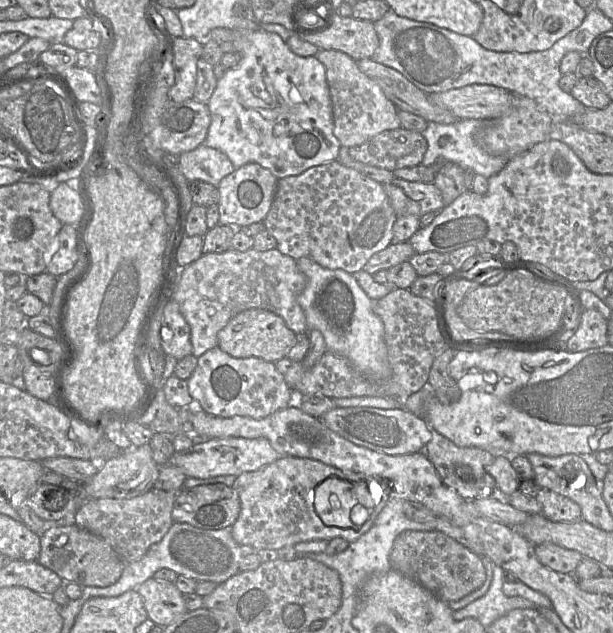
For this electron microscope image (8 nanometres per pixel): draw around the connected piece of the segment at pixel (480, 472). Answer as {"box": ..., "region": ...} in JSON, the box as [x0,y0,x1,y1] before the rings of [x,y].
{"box":[423,429,501,500],"region":[[[431,429],[432,438],[423,449],[423,454],[433,464],[442,482],[454,489],[462,498],[474,500],[483,497],[501,497],[495,481],[485,467],[492,462],[493,455],[477,447],[459,447]]]}

